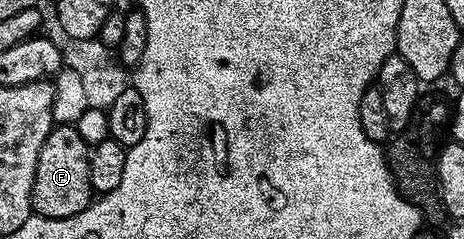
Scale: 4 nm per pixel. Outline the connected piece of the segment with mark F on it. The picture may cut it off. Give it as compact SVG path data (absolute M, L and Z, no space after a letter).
M56 125L51 128L45 145L37 157L37 173L33 177L31 210L34 214L64 219L84 211L93 201L89 181L89 144L81 141L81 133L73 125Z

